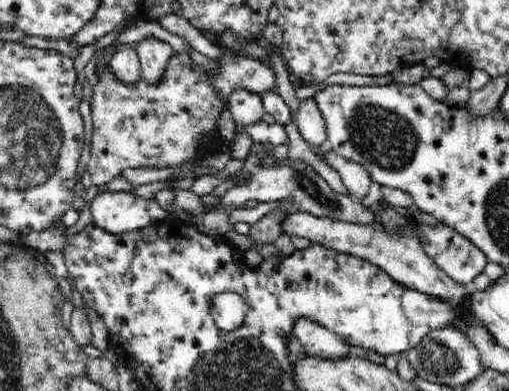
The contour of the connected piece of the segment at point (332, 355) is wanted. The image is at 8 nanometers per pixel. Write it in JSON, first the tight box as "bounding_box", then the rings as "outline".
{"bounding_box":[295,319,350,361],"outline":[[[299,319],[295,323],[295,336],[311,357],[337,361],[350,356],[350,348],[335,332],[320,327],[311,320]]]}

